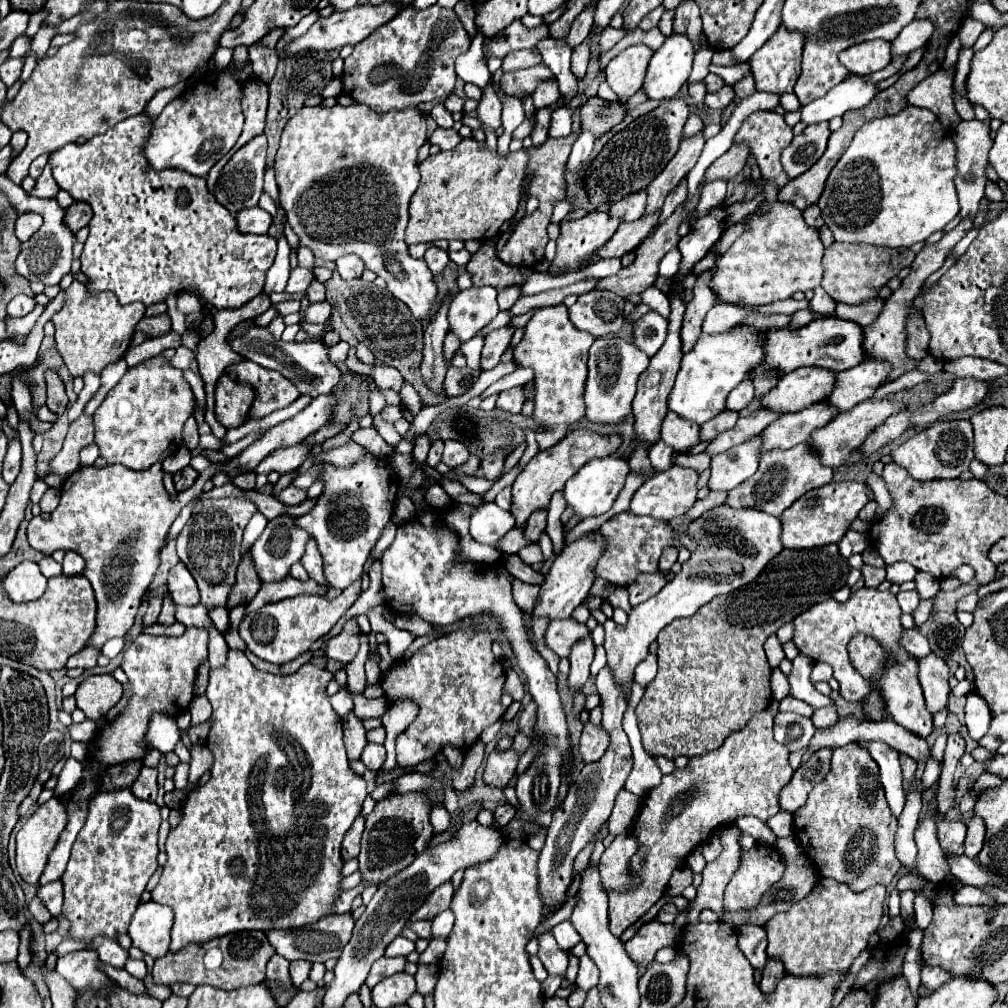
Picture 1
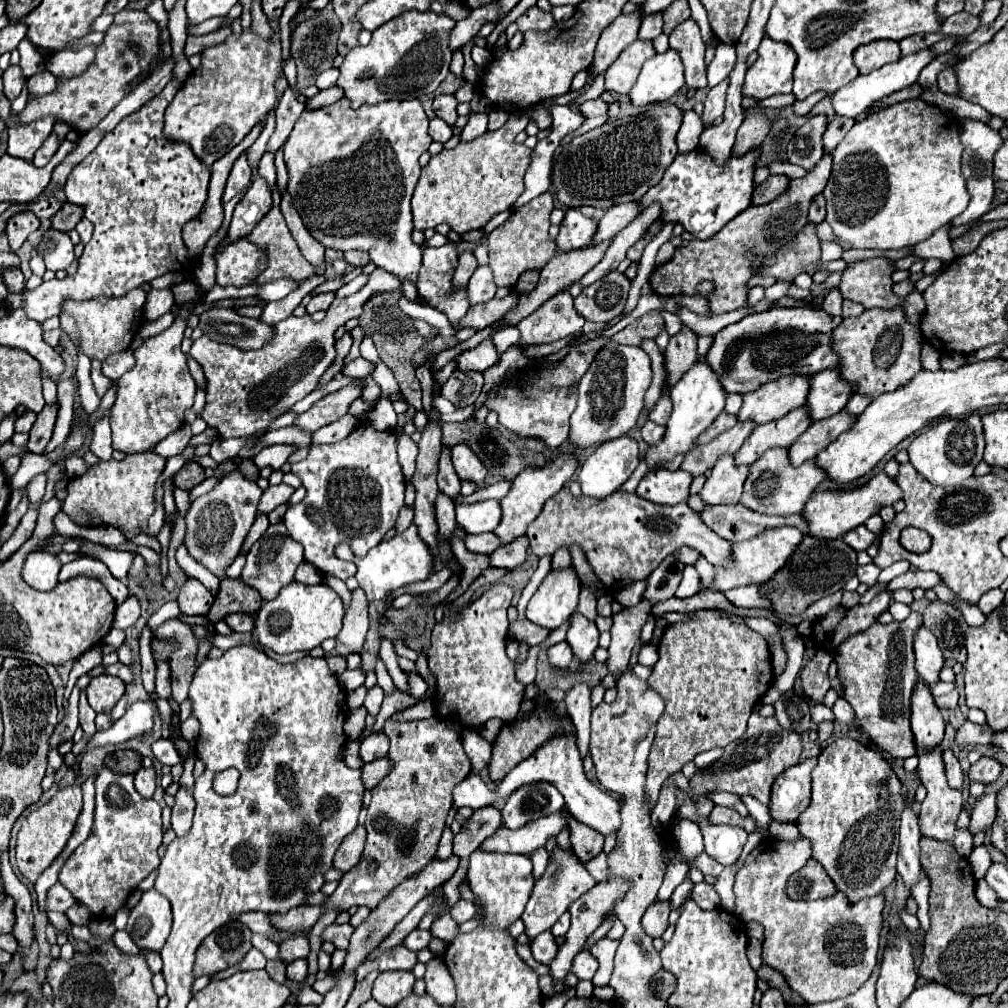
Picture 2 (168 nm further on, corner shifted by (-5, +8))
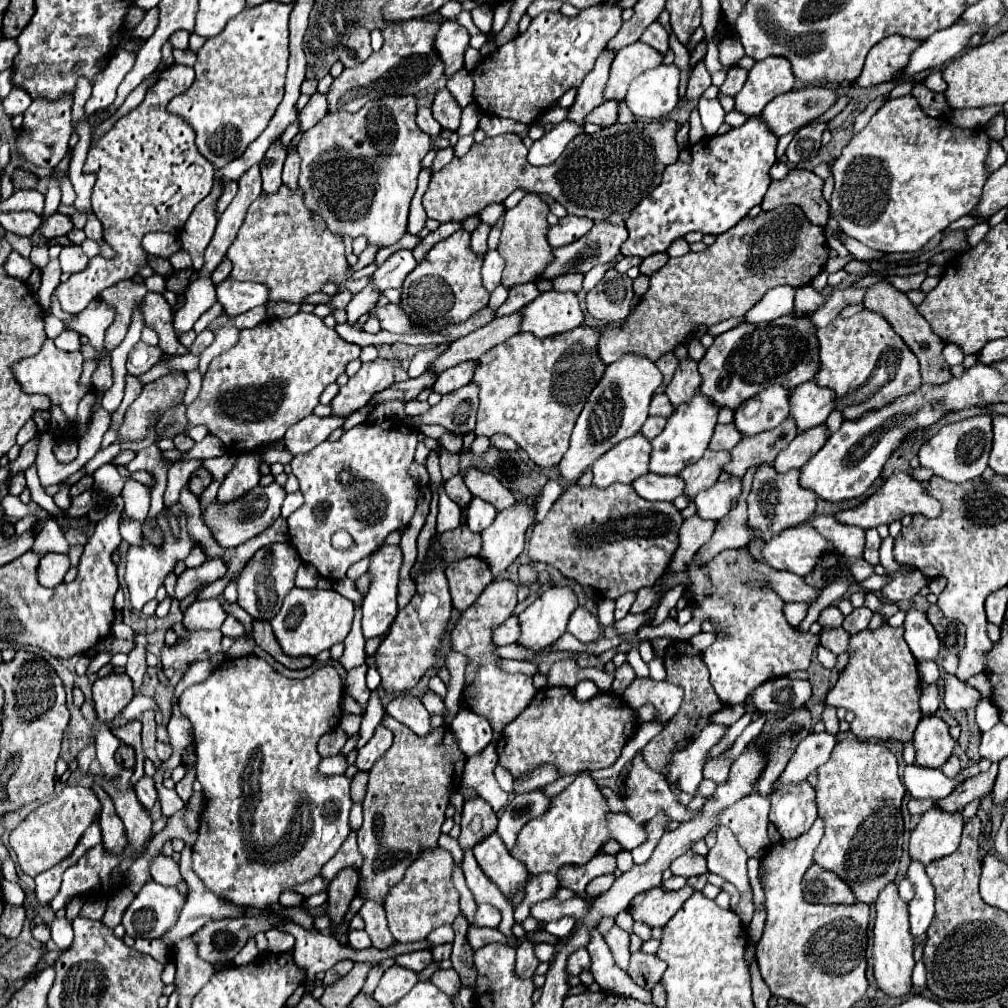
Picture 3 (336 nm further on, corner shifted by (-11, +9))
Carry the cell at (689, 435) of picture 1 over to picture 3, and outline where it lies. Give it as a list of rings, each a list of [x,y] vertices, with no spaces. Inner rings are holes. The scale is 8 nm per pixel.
[[[657,393],[651,401],[651,409],[649,415],[661,415],[661,417],[669,417],[673,413],[673,405],[669,401],[669,397],[665,393]]]

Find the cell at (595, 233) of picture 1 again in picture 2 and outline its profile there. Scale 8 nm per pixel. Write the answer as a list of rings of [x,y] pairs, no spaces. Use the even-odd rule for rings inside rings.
[[[567,210],[559,234],[555,238],[559,252],[569,252],[583,248],[593,240],[593,234],[597,232],[597,222],[593,218],[583,216],[579,210]]]

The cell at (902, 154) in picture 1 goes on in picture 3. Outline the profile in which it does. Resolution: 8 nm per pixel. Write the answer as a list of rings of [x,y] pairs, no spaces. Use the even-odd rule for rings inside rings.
[[[913,95],[889,99],[837,157],[833,165],[835,189],[831,197],[831,215],[845,235],[871,249],[885,253],[915,253],[933,235],[977,207],[987,179],[987,147],[989,137],[985,129],[961,129],[951,125],[945,117],[929,117]]]

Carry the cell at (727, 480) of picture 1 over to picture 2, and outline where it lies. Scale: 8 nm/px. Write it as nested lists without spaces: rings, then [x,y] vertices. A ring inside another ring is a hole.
[[[721,456],[717,466],[707,476],[703,490],[699,492],[701,500],[707,506],[717,504],[737,504],[743,492],[743,482],[747,478],[747,466],[735,466],[733,456]]]

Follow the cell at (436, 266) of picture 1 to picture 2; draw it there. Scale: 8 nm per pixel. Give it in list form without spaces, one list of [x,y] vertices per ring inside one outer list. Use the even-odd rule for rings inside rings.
[[[447,242],[441,248],[425,248],[423,250],[423,264],[417,276],[417,296],[421,300],[425,300],[429,306],[433,306],[435,310],[443,312],[449,322],[457,322],[457,318],[463,318],[467,314],[467,310],[471,308],[469,298],[467,298],[467,288],[455,290],[453,288],[453,272],[457,268],[457,244],[455,242]]]

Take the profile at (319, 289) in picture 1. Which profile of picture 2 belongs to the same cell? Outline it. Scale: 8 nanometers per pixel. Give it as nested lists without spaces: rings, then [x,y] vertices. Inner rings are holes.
[[[289,190],[283,192],[281,196],[281,214],[285,216],[285,222],[301,250],[301,254],[305,254],[305,258],[309,258],[309,262],[313,262],[315,266],[321,266],[321,262],[325,262],[325,248],[321,246],[321,242],[317,242],[309,230],[305,228],[301,216],[297,214],[297,210],[293,208],[293,202],[291,202],[291,194]]]

